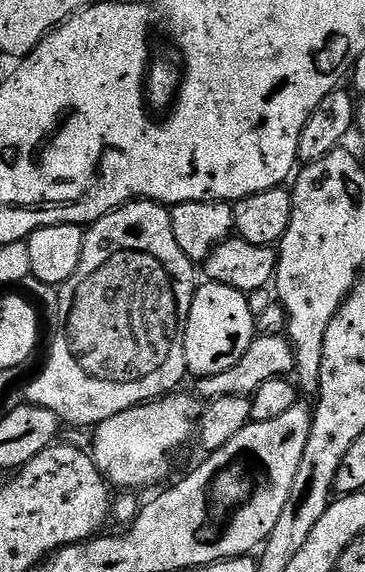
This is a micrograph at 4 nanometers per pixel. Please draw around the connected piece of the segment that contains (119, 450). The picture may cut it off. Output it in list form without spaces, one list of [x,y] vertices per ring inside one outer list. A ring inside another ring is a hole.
[[[181,392],[148,401],[146,405],[136,405],[119,415],[111,415],[111,419],[92,430],[91,456],[110,486],[117,488],[118,485],[121,491],[138,491],[144,485],[153,485],[168,475],[165,453],[173,453],[180,445],[191,441],[195,433],[195,418],[199,413],[198,406],[193,406],[194,398]]]

